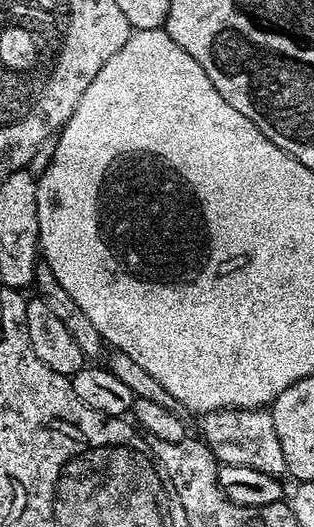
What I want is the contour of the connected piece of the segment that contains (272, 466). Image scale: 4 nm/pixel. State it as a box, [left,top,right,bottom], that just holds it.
[203,407,287,477]

